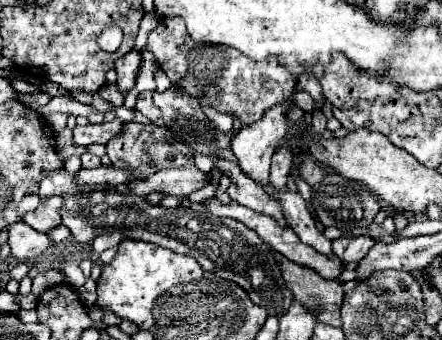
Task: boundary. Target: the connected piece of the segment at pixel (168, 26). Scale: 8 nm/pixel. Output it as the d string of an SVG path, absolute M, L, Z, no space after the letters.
M163 18L159 26L149 34L147 50L155 56L157 64L169 76L173 86L183 88L189 96L197 98L203 108L213 106L219 112L233 112L245 126L249 126L259 122L267 108L285 102L297 88L297 76L283 68L277 58L255 62L235 48L199 44L187 36L189 32L183 18Z

